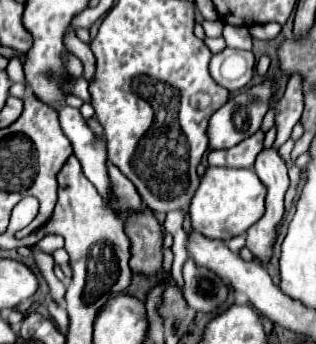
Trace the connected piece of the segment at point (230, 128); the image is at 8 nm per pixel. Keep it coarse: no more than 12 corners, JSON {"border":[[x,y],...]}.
{"border":[[269,83],[233,95],[209,121],[209,149],[257,133]]}

